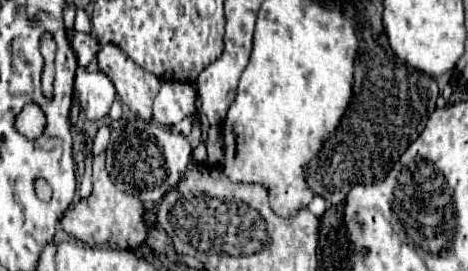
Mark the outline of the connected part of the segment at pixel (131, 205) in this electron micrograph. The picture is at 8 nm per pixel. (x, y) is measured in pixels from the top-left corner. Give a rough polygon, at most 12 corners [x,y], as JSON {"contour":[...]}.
{"contour":[[92,162],[92,194],[68,208],[62,228],[80,242],[122,250],[144,244],[138,198]]}

